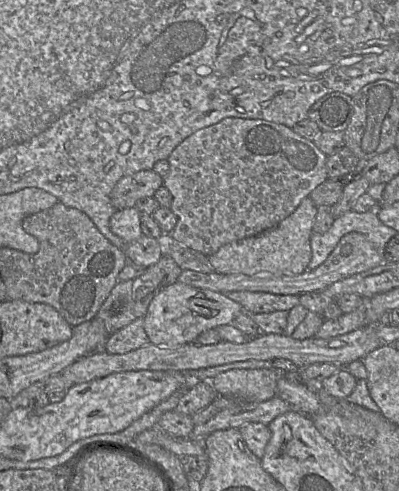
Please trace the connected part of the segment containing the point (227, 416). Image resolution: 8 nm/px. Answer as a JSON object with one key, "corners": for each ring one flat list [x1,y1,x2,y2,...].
{"corners":[[278,396,258,403,239,403,237,406,222,409,206,423,195,425,187,439,204,440,215,431,239,429,247,423,269,425,276,417,293,409,291,404]]}

